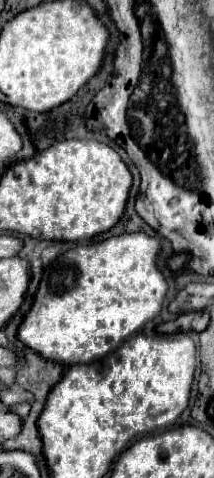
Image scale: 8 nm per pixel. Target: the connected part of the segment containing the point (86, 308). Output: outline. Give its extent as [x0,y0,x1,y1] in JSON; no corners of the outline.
[18,231,168,367]

